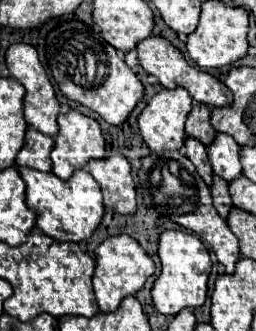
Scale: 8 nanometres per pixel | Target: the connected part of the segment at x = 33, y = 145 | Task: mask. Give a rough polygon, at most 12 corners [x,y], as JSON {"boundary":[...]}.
{"boundary":[[28,127],[16,165],[50,171],[50,135]]}

